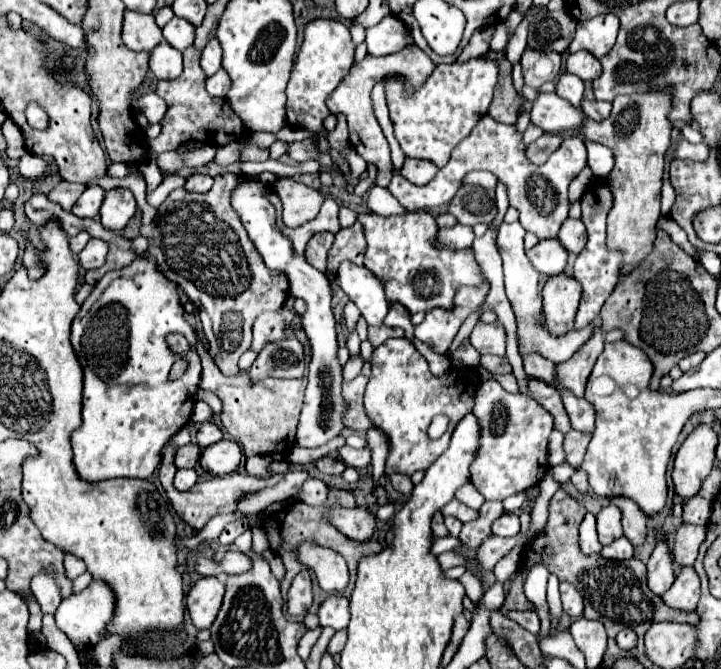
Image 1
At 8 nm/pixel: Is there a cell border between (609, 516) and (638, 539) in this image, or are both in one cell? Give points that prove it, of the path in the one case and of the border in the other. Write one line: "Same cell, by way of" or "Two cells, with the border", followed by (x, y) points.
Two cells, with the border (606, 503), (614, 504), (622, 512), (621, 522), (624, 536)

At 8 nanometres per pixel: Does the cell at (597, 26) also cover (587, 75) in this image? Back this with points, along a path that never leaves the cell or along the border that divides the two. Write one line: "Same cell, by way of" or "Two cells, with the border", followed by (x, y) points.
Two cells, with the border (570, 53), (577, 53), (578, 51), (586, 50), (592, 53), (594, 57), (597, 57), (600, 60)

